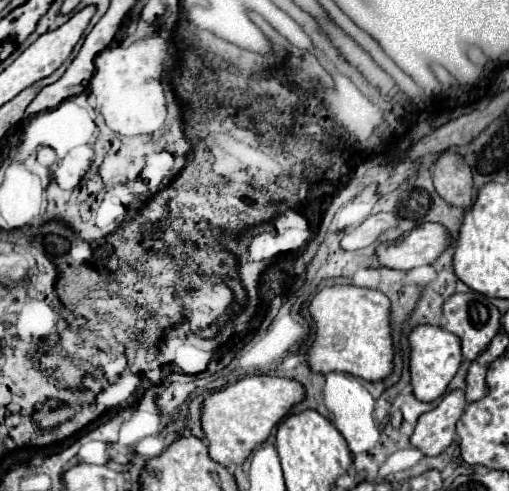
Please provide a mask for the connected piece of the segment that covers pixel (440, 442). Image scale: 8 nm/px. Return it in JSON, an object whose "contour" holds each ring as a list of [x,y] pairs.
{"contour":[[[450,391],[436,409],[420,415],[418,425],[410,437],[412,445],[424,455],[440,455],[454,439],[456,421],[464,413],[464,391]]]}

